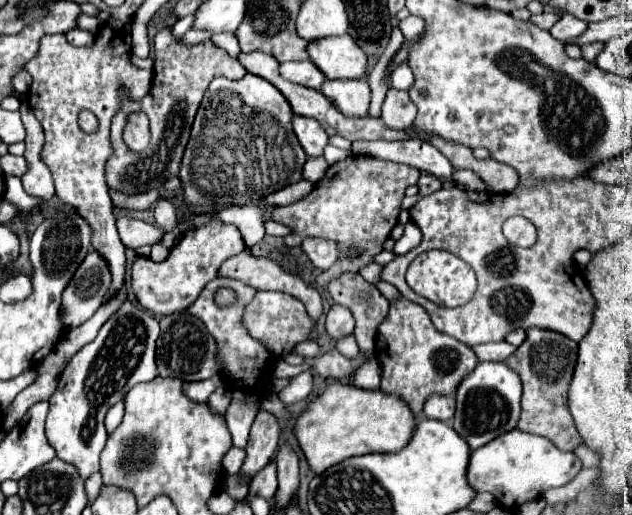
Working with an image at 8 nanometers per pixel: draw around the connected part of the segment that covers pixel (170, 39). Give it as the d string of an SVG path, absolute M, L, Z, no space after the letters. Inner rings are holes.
M164 27L156 33L154 51L156 51L156 57L154 57L156 61L154 61L152 91L140 101L126 101L122 111L112 119L110 143L114 147L114 155L106 161L106 181L112 189L124 191L124 193L160 189L160 185L166 179L176 177L184 147L190 137L198 103L202 101L202 95L208 89L210 81L214 77L226 77L236 81L246 75L238 59L232 59L230 55L226 55L226 51L216 47L210 39L188 45L188 43L182 43L182 39L172 35L172 27ZM136 111L142 111L148 115L150 131L152 131L152 141L148 149L144 149L142 153L130 151L122 139L122 131L126 127L128 115Z

